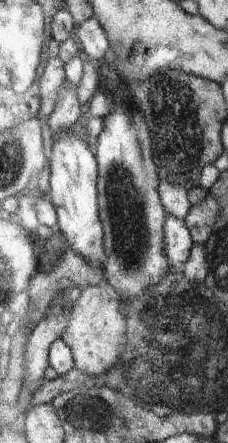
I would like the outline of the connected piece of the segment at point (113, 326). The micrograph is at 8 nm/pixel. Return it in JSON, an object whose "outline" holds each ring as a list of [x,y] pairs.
{"outline":[[[88,286],[82,289],[80,297],[73,303],[68,321],[61,339],[68,345],[74,359],[74,368],[83,374],[96,378],[106,373],[124,349],[126,349],[126,325],[120,314],[121,302],[113,298],[104,287]]]}

